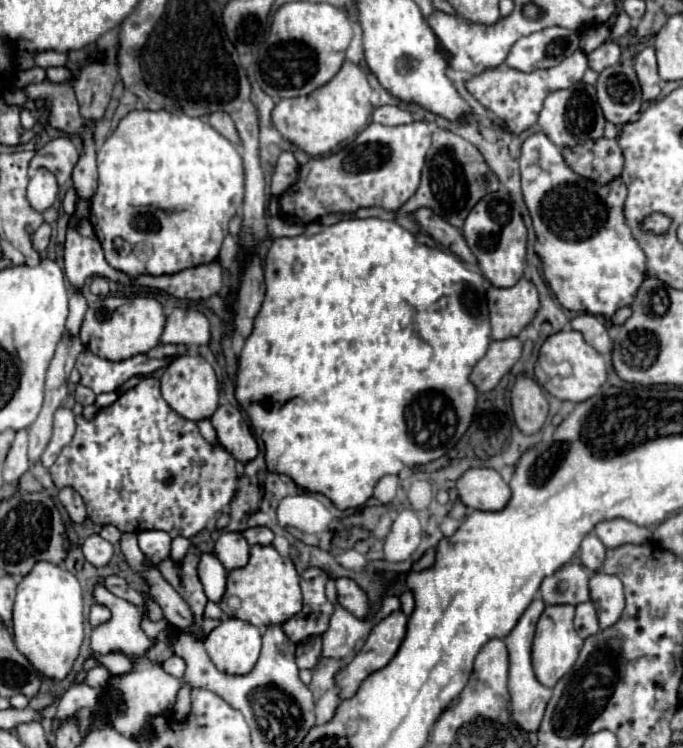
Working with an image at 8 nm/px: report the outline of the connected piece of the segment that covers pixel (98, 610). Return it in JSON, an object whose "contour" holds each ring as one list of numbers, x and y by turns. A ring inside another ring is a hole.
{"contour":[[93,604,91,612,89,612,89,624,91,624,91,628,97,628,97,626,101,626,107,620,111,620,111,612,105,606]]}

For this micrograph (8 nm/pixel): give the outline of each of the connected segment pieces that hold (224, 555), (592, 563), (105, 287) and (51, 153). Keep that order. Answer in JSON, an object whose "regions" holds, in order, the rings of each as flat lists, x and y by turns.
{"regions":[[[225,532,215,542,215,556,227,572,243,568,249,560,249,544,239,532]],[[589,534,583,544,581,544,581,552,579,552,579,558,583,562,583,566,589,570,589,572,599,572,601,566,603,566,603,558,607,554,607,548,603,546,603,542,595,536,595,534]],[[95,276,91,280,91,292,97,296,109,296,109,280,103,276]],[[63,136,63,138,55,138,55,140,47,142,41,150,37,150,31,160,31,168,51,170,55,174,57,182,63,186,63,184,69,184,77,158,79,158,77,148,73,146,73,142,67,136]]]}

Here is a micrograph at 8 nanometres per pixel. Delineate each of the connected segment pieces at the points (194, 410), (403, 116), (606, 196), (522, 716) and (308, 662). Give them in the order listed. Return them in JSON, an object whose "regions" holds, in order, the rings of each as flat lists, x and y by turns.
{"regions":[[[183,354,183,356,175,358,161,376,161,394,163,394,163,400,171,406,171,410,175,410,179,416,193,420,193,422,211,418,219,406,219,402,217,402,219,386,217,386,215,370,201,356]],[[379,106,373,112,373,122,377,122,377,124,399,126,399,124,409,124,411,120,413,120,411,114,399,106]],[[543,132,531,134,521,146,521,184,525,204,529,208,533,228,537,234,535,252,543,262,543,274,555,292,563,308,575,312,591,312,603,316,607,322,615,310,629,306,635,298,637,288,645,280,645,254,637,248,637,240,631,236,623,220,623,202,627,188,621,178,613,180,607,186,583,180,565,164,559,146,555,146]],[[535,598,531,602,531,606,523,612,523,616,519,618,517,626,511,630,511,634,505,638,507,650,509,650,509,694,511,694,511,716,515,718,515,722,525,730,525,732,537,732,539,730,539,722,543,720,547,702,551,698,551,688,543,686,533,672,533,664,531,664,531,646,533,646,533,636,535,636,535,624,543,612,545,604,541,598]],[[311,636,297,644,297,666,315,668,321,658,321,636]]]}

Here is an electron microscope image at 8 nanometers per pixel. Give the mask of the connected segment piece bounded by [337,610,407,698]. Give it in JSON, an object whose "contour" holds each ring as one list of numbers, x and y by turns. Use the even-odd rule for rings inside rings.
{"contour":[[401,610,393,612,391,616,383,618,377,626,371,628,371,632,369,632,363,648,361,648,361,650,355,654,355,658,337,674,337,684,341,686,341,698,351,698,351,696,355,696,357,688,361,686,361,682,363,682,369,674,385,668,385,666,393,660,393,656,395,656,395,654,399,652,399,648,401,648,401,642,403,642,403,638,405,638,405,632,407,632,407,616,405,616]]}

